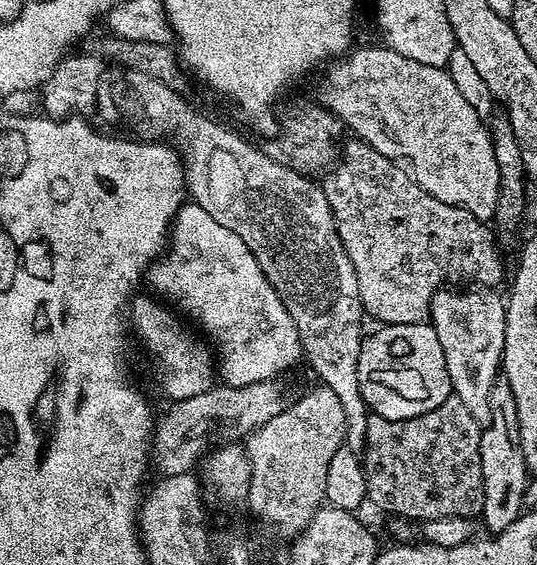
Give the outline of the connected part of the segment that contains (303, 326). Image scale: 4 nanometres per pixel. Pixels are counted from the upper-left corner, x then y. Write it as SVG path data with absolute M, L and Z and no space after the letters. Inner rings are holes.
M130 71L128 77L131 89L142 98L142 107L146 110L147 117L155 119L168 134L174 135L173 142L186 174L189 198L198 203L200 209L204 209L204 213L212 217L212 221L224 225L224 229L232 229L232 233L236 233L236 237L240 237L240 241L244 241L244 245L252 249L252 257L256 257L264 277L268 277L272 289L276 289L280 301L284 301L284 309L288 309L298 330L305 362L310 362L311 369L322 378L321 386L340 397L346 422L344 445L352 454L361 456L366 450L368 421L372 414L360 393L358 380L358 362L364 338L364 312L356 269L352 261L348 261L348 253L338 236L328 197L317 182L313 183L315 180L311 176L296 173L280 165L280 161L272 161L272 157L263 153L261 146L253 147L244 136L229 131L224 124L189 107L177 95L174 87L164 85L164 81L156 81L156 77L148 77L148 73L139 71Z

